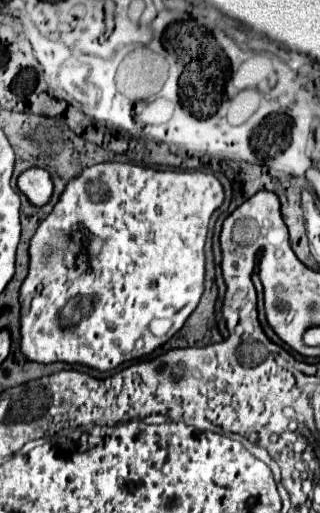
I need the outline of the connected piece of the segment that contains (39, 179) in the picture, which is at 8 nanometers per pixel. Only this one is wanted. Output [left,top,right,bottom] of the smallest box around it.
[18,167,54,207]

